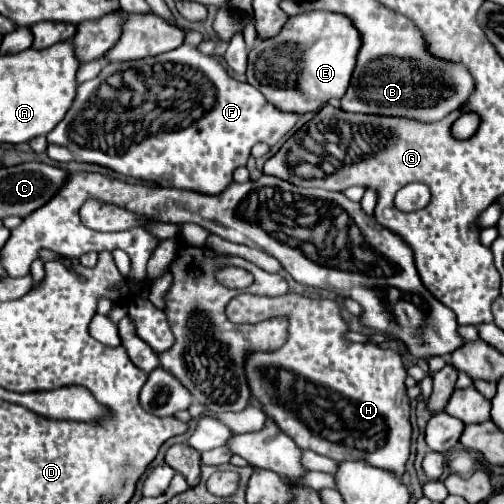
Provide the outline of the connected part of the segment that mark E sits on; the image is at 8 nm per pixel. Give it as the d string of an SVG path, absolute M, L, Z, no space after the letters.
M312 10L304 14L290 16L284 24L284 30L276 34L276 38L268 38L258 42L248 56L248 84L260 88L260 92L274 102L278 108L294 114L306 114L320 110L330 98L342 98L348 90L348 82L352 78L352 70L356 66L356 54L360 50L360 32L352 24L352 20L338 12Z

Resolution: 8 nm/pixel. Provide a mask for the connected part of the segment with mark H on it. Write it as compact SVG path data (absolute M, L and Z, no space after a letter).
M294 292L284 296L252 296L238 294L226 306L228 318L234 324L256 324L268 318L288 318L288 340L274 352L248 354L244 372L250 394L262 404L272 422L284 434L288 434L302 450L328 456L332 460L366 460L372 466L392 470L398 476L404 474L404 464L410 456L412 424L410 424L410 400L406 396L406 368L402 356L394 350L384 350L376 344L356 344L346 338L348 322L340 314L340 306L326 298L306 298Z

